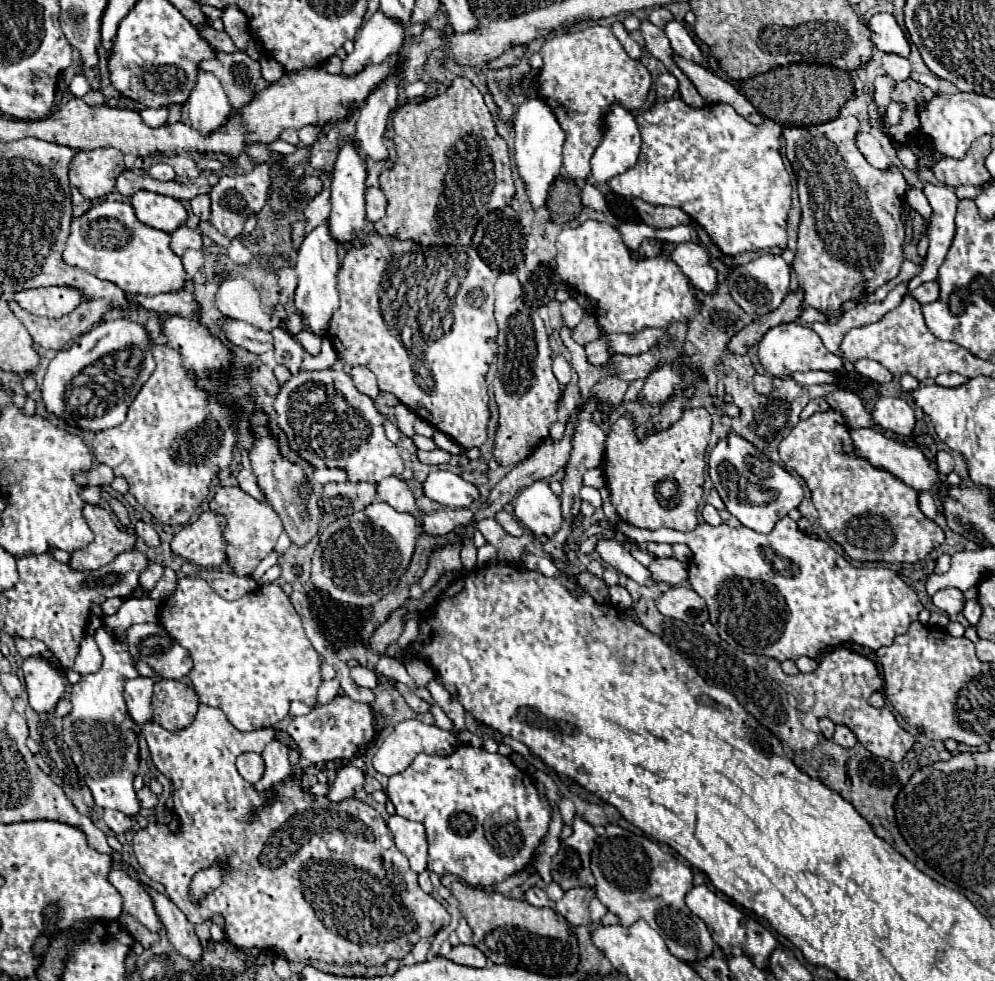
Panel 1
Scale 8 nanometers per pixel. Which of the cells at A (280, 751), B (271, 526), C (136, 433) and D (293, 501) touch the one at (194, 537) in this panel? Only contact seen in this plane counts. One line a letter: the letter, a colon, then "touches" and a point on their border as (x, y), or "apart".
A: apart
B: touches (224, 531)
C: touches (188, 523)
D: apart

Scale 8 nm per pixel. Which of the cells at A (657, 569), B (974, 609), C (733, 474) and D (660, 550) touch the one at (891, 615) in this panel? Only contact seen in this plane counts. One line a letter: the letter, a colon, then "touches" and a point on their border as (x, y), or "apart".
A: touches (687, 571)
B: apart
C: touches (763, 533)
D: touches (655, 542)

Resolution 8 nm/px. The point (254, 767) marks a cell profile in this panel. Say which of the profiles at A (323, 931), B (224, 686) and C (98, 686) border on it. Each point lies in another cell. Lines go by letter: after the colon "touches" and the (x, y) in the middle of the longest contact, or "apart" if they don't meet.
A: touches (237, 768)
B: apart
C: apart

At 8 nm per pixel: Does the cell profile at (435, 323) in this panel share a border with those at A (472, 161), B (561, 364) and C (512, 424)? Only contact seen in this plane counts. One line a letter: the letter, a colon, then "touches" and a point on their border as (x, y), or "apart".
A: touches (418, 241)
B: apart
C: touches (495, 318)

